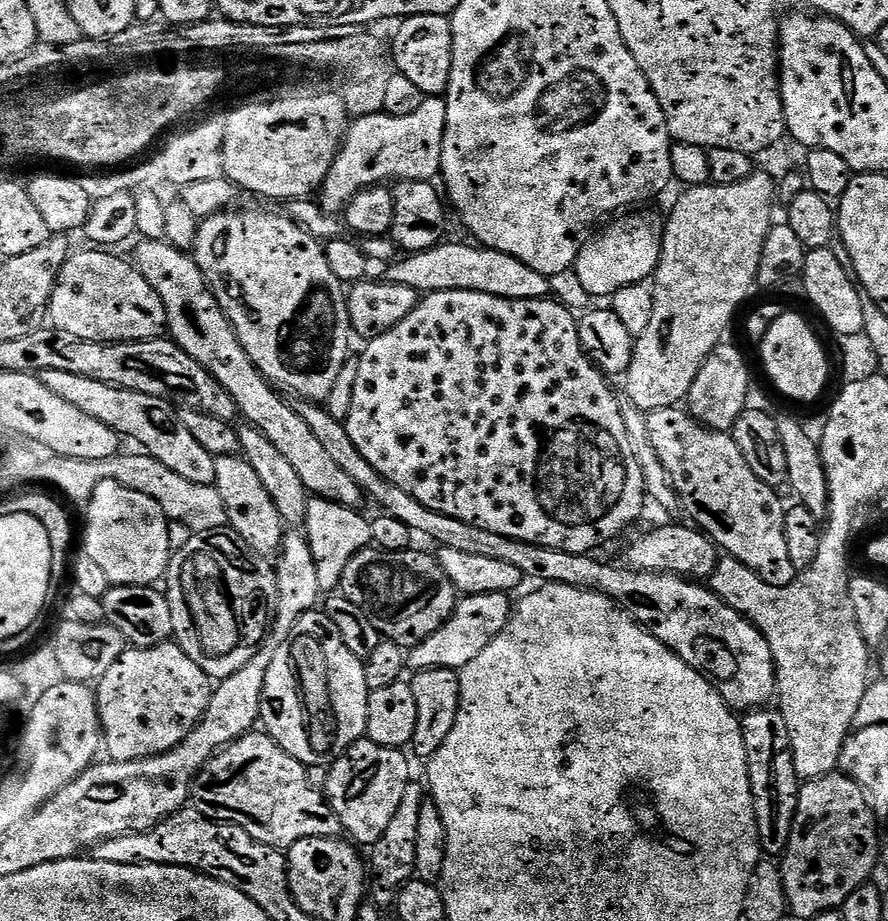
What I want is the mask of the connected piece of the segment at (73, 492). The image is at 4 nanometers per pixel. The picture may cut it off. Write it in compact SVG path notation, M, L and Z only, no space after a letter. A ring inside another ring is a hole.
M35 449L12 452L8 456L8 468L20 480L44 480L60 488L74 502L85 505L93 496L94 488L100 481L114 480L128 489L138 490L154 498L162 506L169 521L184 524L193 533L209 532L228 524L225 503L216 488L209 484L196 484L181 478L174 470L162 465L145 452L138 454L117 453L109 459L74 460L56 453L40 453Z

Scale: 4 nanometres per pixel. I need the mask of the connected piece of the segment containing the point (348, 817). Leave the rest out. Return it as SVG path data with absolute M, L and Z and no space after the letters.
M361 738L344 751L344 755L332 761L328 768L326 799L332 805L334 814L338 814L344 832L357 845L376 844L378 838L386 834L386 826L390 826L398 806L402 806L402 794L406 794L413 779L408 769L409 757L404 755L401 749L378 746L373 740Z

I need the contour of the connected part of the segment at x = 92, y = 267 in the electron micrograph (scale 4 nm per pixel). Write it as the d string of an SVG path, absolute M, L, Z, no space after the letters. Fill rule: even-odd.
M108 250L92 251L96 252L73 251L62 266L52 291L52 301L48 303L51 327L66 330L66 334L74 334L74 338L103 344L118 344L122 340L157 339L166 328L162 298L158 298L150 282L146 282L146 278L129 261L127 264L122 257L111 256L113 253Z

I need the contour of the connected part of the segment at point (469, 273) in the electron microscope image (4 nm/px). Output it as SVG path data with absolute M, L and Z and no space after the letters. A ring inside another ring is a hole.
M449 242L397 259L387 267L386 278L396 285L410 286L421 294L474 290L475 293L492 294L508 300L539 300L551 293L551 279L530 269L524 262L492 248Z

